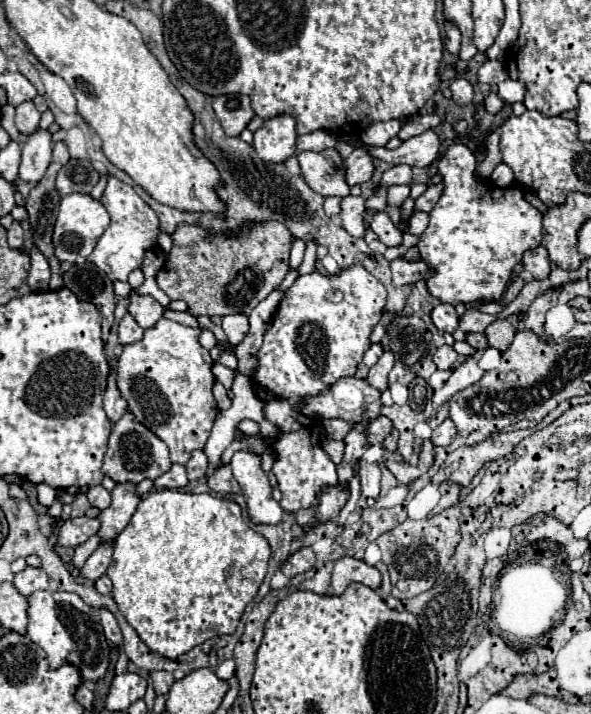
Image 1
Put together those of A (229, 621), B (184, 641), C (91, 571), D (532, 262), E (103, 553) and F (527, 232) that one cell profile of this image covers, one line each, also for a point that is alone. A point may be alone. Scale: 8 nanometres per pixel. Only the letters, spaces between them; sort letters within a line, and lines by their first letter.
A B
C E
D
F

